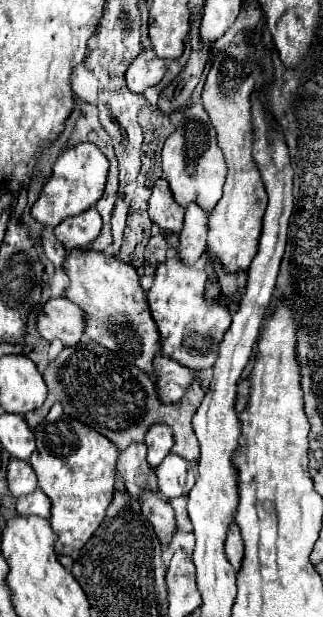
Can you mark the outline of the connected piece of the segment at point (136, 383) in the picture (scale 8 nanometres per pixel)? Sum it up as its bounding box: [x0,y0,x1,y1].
[25,338,203,460]

